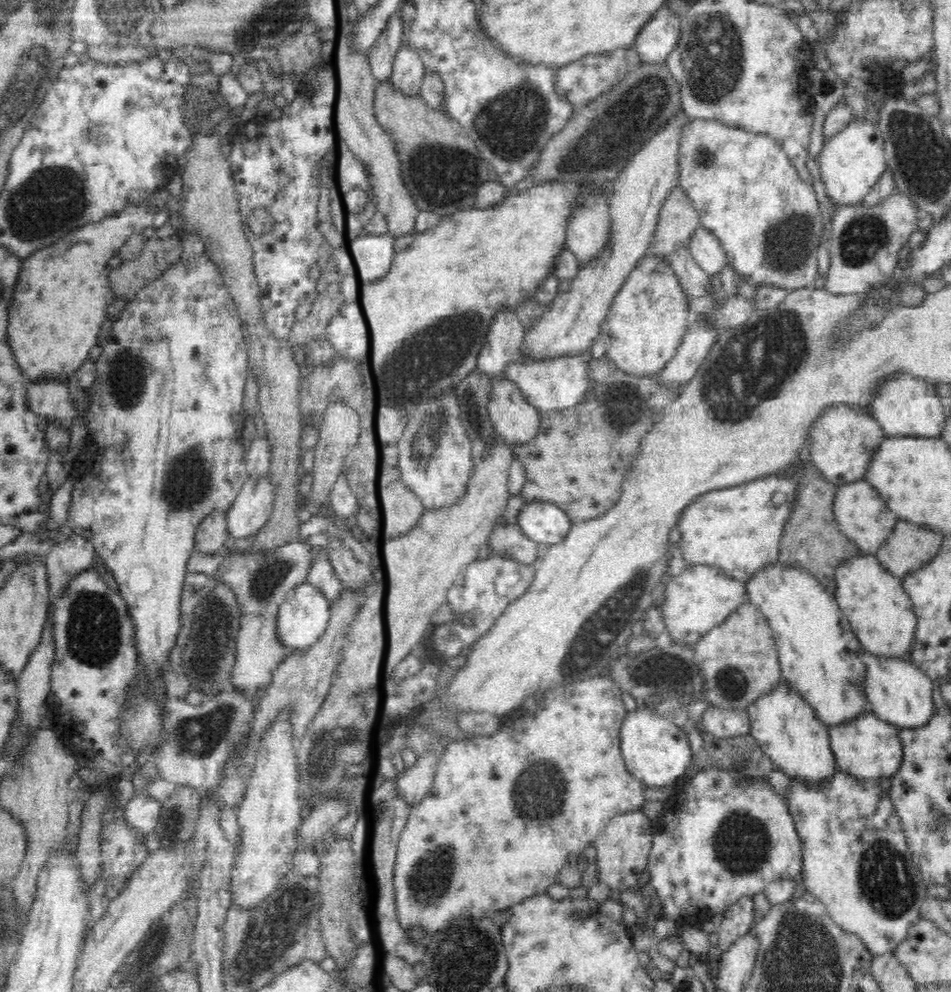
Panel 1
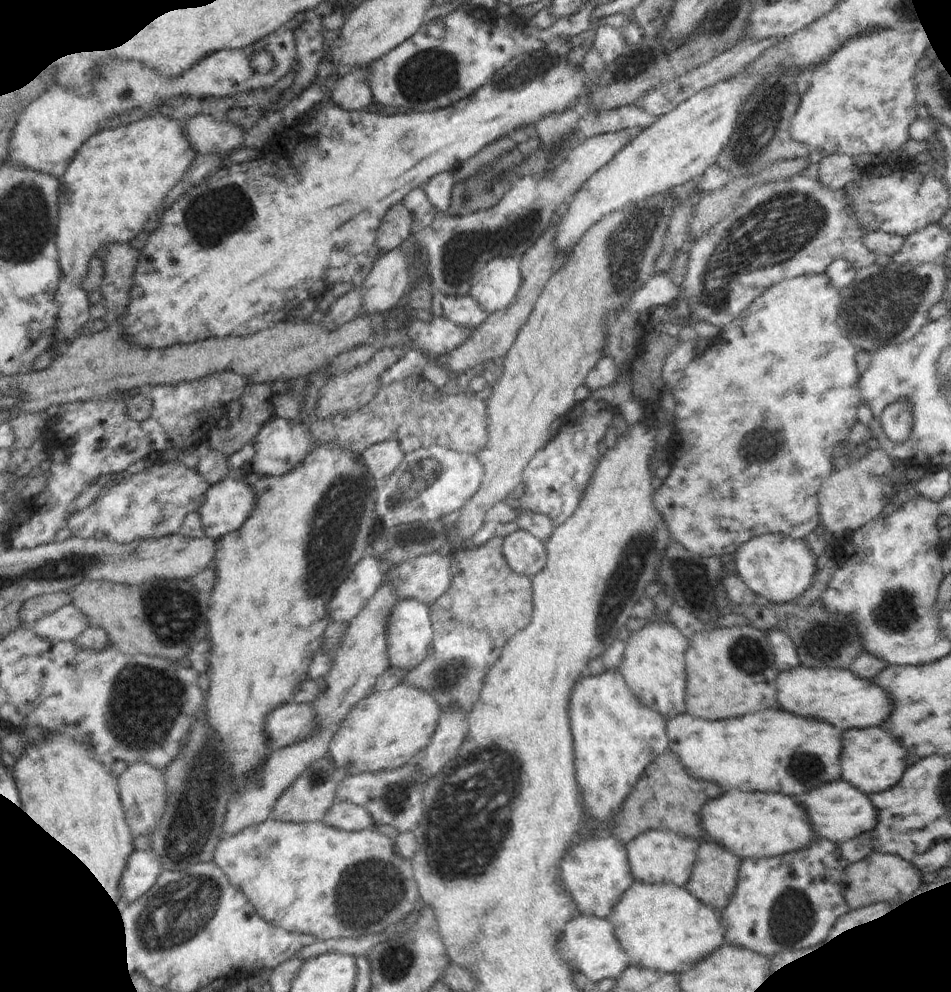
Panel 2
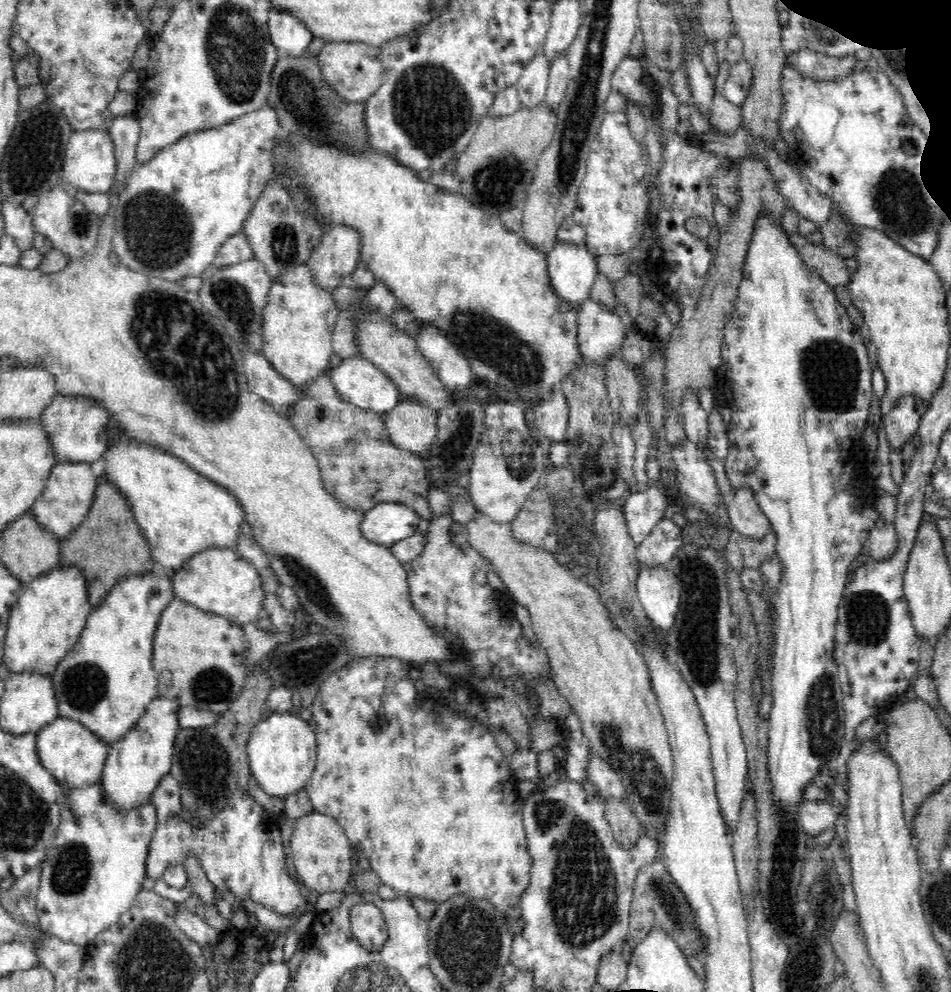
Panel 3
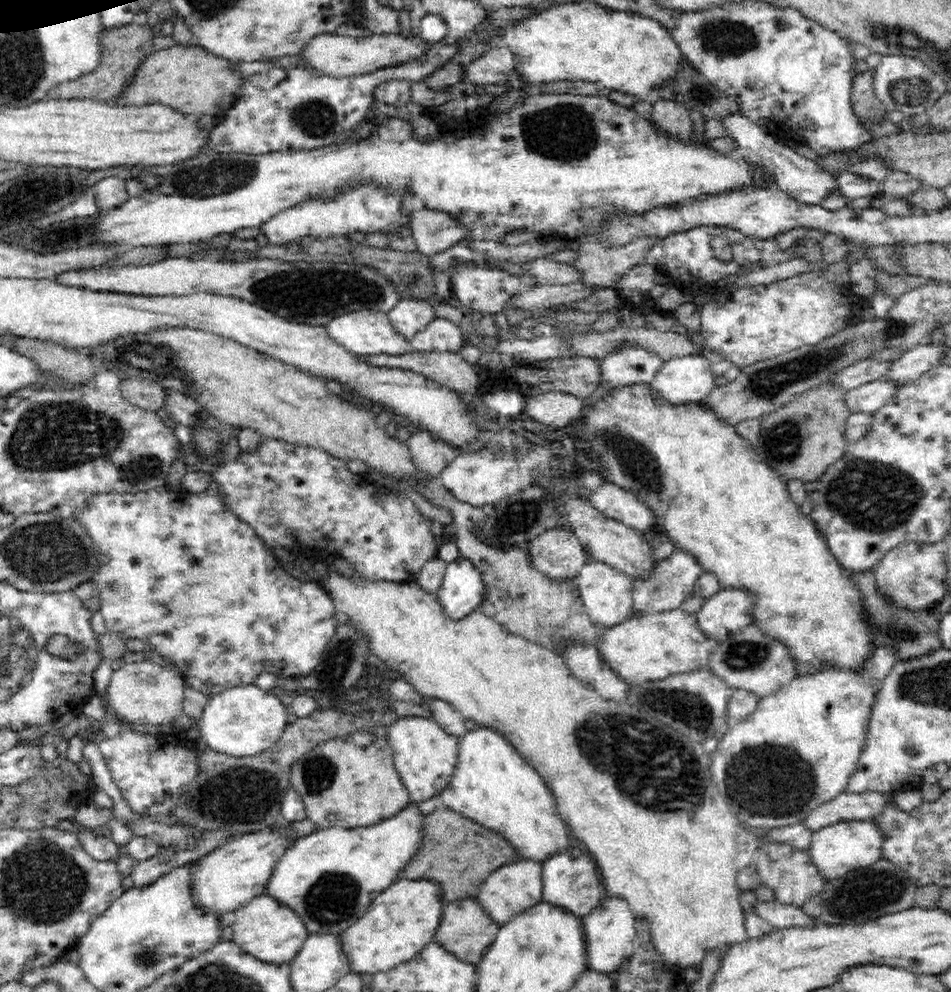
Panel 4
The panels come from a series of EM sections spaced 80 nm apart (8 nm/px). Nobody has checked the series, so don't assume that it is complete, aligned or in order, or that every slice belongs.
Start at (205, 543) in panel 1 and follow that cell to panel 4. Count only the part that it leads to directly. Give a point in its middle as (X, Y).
(433, 231)

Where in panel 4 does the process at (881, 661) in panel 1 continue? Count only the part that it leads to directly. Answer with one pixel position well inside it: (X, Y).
(321, 963)

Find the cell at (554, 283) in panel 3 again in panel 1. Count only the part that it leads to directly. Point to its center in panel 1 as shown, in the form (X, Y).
(367, 260)

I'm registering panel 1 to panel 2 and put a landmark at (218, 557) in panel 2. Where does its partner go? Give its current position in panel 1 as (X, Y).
(412, 239)

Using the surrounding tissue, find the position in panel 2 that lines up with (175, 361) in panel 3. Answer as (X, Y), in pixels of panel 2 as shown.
(487, 819)

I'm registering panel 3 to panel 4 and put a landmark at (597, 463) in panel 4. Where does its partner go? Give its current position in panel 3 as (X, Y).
(493, 377)

